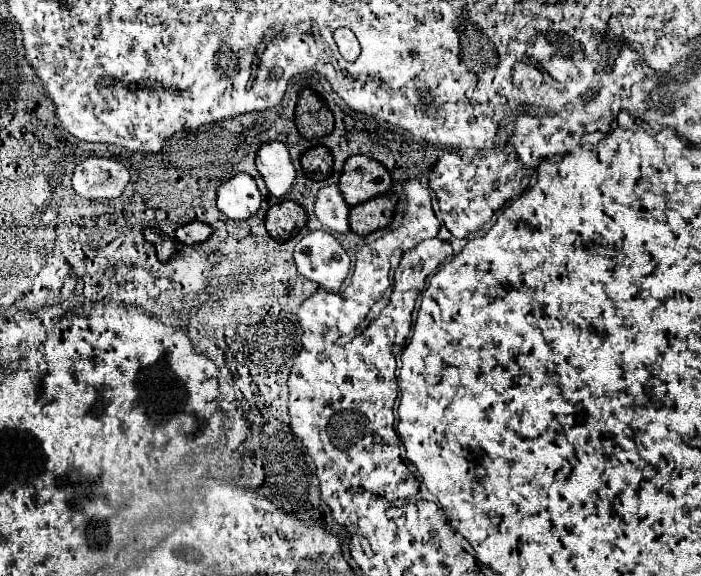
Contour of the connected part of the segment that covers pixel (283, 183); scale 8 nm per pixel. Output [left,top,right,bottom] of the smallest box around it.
[255,141,297,197]

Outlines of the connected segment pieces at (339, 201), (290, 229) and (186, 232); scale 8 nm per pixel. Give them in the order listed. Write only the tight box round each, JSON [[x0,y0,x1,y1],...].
[[315,185,349,233],[265,201,307,243],[175,221,213,245]]

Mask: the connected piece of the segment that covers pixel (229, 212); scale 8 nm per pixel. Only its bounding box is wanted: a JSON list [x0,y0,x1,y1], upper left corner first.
[217,173,261,219]

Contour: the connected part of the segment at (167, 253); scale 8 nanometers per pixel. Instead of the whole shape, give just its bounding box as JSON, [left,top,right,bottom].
[155,233,177,263]

